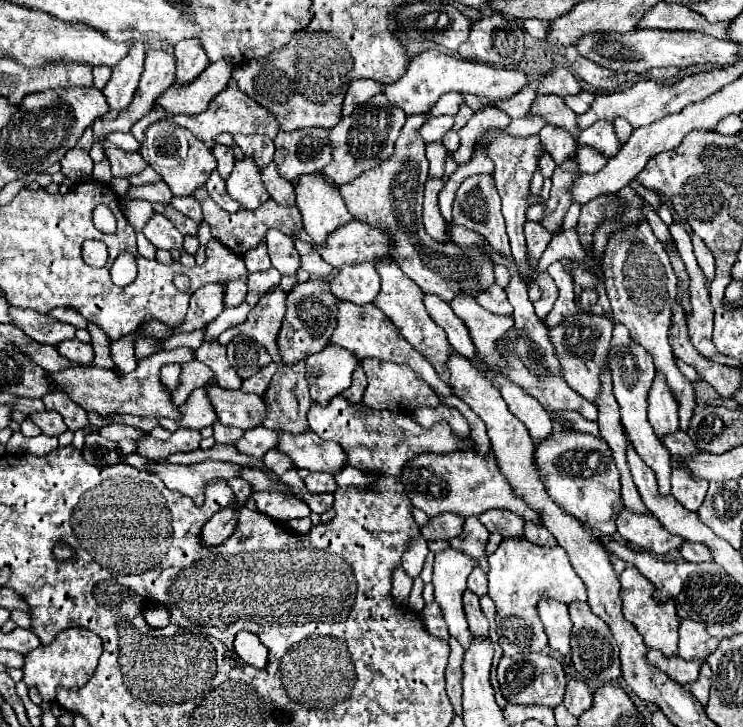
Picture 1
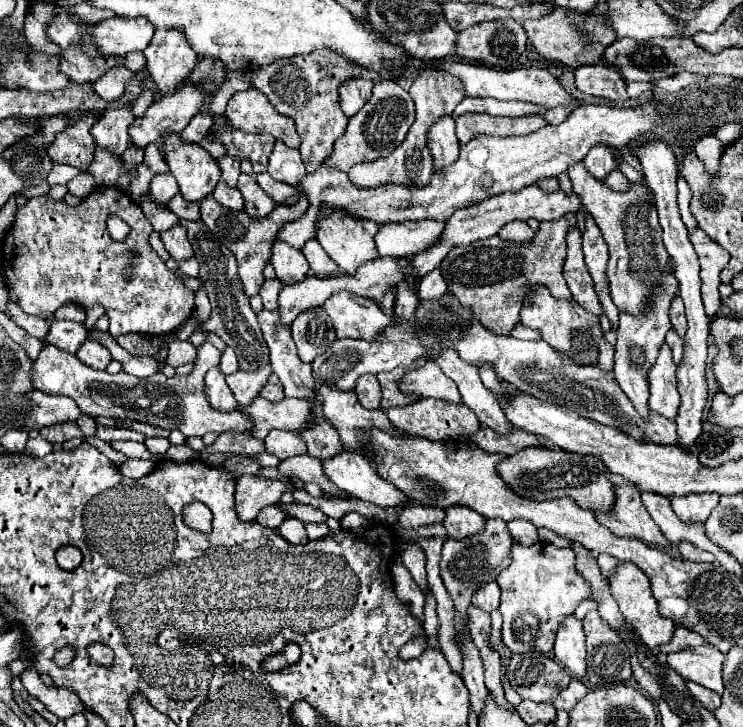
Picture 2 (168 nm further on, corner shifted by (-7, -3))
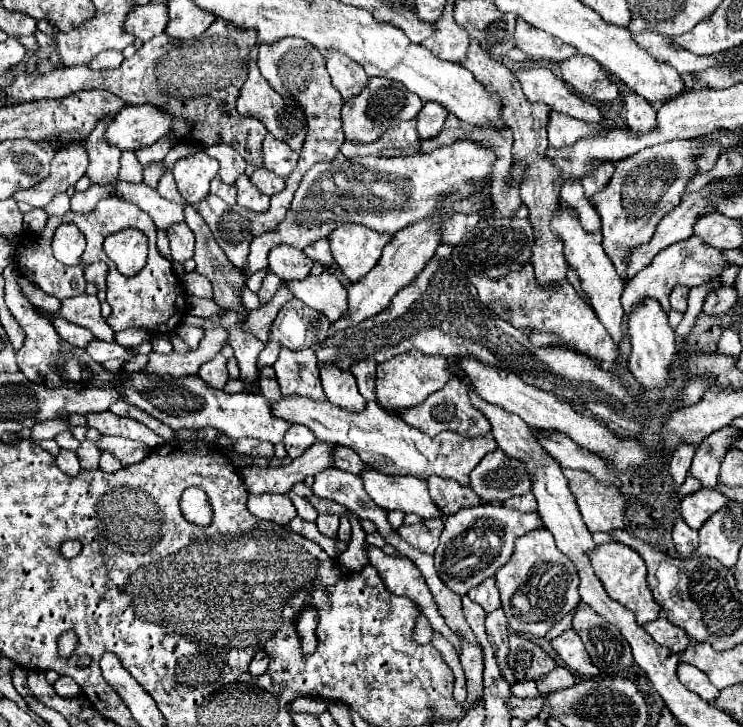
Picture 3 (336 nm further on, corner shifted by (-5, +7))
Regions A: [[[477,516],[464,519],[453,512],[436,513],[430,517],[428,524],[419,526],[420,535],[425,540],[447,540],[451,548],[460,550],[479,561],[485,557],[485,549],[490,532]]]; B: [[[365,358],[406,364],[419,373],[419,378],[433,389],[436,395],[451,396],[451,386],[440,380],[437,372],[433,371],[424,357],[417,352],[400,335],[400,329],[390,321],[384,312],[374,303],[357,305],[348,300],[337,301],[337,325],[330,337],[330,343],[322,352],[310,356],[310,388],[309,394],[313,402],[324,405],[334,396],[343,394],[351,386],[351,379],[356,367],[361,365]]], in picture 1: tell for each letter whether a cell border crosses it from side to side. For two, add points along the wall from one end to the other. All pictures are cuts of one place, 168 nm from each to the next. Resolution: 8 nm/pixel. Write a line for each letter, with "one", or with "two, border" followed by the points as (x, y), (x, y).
A: two, border (464, 519), (459, 534), (447, 540)
B: two, border (330, 343), (336, 343), (351, 351), (361, 360)

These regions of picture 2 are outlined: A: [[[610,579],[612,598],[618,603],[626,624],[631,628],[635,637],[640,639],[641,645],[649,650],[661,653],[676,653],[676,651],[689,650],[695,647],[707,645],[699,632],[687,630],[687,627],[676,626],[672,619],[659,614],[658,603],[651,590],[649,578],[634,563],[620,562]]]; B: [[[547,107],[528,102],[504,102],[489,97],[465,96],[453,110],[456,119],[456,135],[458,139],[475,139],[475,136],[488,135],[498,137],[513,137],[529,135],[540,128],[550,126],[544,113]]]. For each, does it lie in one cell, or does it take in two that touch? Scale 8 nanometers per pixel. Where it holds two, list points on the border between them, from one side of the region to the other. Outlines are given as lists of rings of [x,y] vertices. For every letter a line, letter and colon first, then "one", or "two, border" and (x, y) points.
A: two, border (676, 626), (670, 640), (662, 644), (658, 650)
B: two, border (543, 114), (494, 115), (487, 112), (473, 111), (464, 112), (456, 119)

